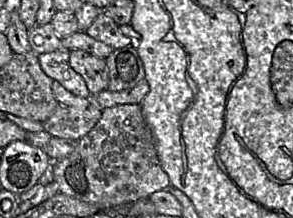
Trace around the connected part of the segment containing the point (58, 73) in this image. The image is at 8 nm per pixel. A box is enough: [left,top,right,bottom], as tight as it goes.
[38,48,91,98]

